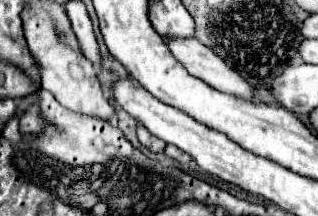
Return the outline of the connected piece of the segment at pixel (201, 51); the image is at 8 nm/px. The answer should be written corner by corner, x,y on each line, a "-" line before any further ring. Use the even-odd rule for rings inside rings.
195,37
189,39
163,39
171,55
197,79
215,87
217,91
253,99
253,87
237,75
213,49
199,43

